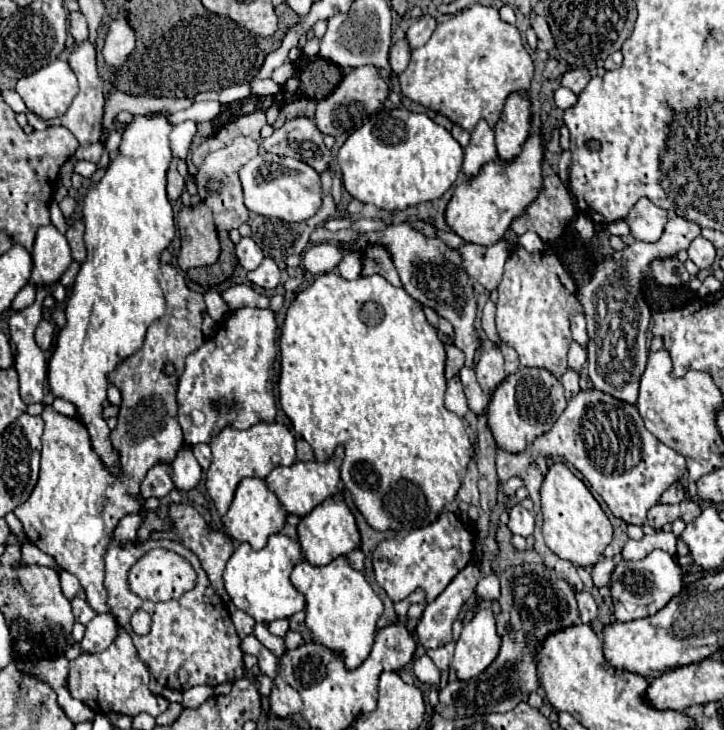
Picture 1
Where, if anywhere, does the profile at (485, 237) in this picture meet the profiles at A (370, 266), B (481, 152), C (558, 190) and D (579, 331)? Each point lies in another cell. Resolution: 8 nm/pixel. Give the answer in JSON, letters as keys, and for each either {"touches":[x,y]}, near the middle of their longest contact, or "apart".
{"A":"apart","B":{"touches":[482,166]},"C":{"touches":[530,204]},"D":"apart"}

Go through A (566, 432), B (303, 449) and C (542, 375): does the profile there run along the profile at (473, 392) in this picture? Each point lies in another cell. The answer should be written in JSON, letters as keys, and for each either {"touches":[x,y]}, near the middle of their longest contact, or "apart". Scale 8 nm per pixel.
{"A":"apart","B":"apart","C":{"touches":[488,404]}}

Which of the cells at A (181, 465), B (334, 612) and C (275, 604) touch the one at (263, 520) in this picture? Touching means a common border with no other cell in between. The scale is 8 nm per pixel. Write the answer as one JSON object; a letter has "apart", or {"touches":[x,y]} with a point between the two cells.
{"A":"apart","B":"apart","C":{"touches":[260,548]}}

